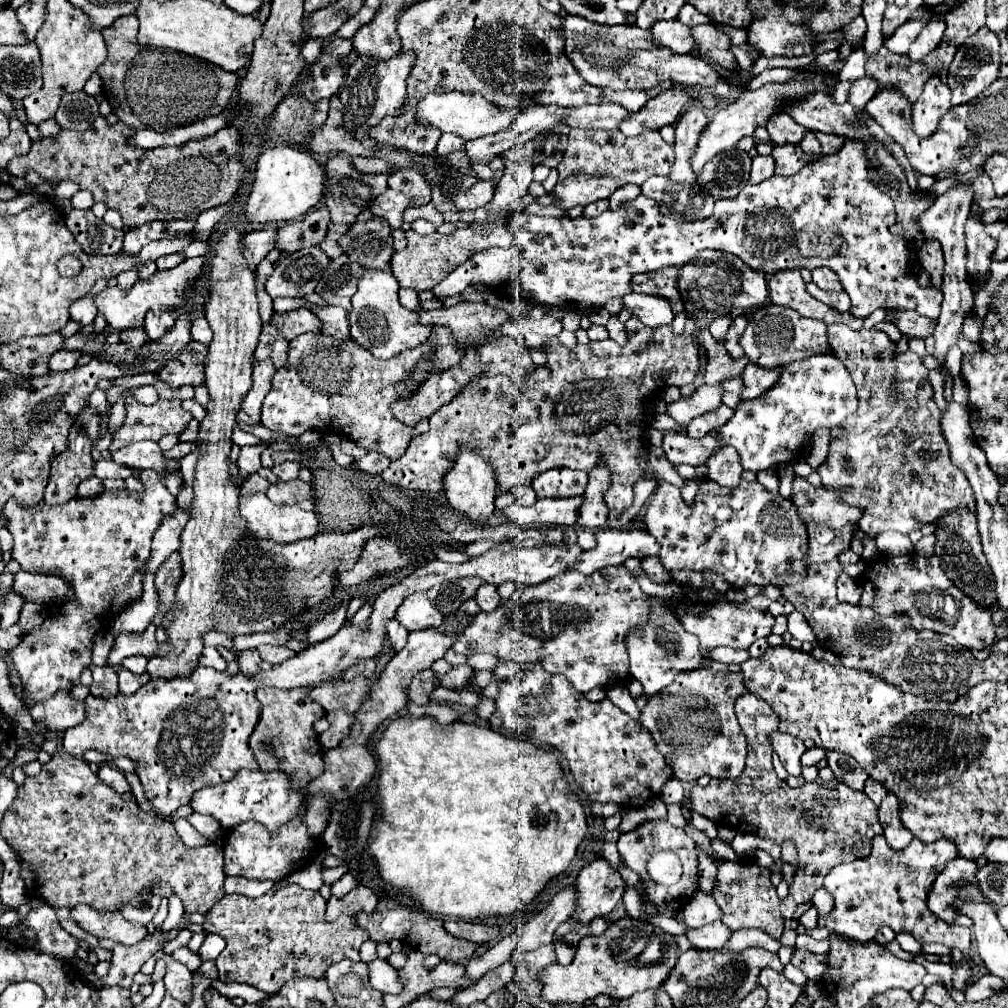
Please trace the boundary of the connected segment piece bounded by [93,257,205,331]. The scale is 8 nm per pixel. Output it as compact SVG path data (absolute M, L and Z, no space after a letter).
M195 257L195 259L185 259L181 265L177 265L175 269L169 271L157 271L155 275L151 275L151 279L137 279L137 283L131 289L121 289L121 287L107 287L101 293L93 295L95 307L97 311L105 317L107 325L111 329L129 329L135 325L143 325L145 313L151 311L165 311L165 309L173 309L173 307L183 307L185 295L189 293L189 285L193 283L195 277L199 277L201 267L205 263L205 257Z

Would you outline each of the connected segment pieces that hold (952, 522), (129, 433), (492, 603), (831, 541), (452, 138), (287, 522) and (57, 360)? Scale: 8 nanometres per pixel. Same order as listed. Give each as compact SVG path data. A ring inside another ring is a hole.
M949 509L943 511L937 517L937 527L935 527L935 553L941 559L941 567L947 573L947 577L971 599L975 599L981 605L993 607L995 605L995 583L993 583L993 573L987 565L987 559L981 549L979 541L979 531L977 531L977 519L975 513L969 509Z
M127 397L125 409L127 417L123 427L113 433L113 443L109 447L111 453L143 439L159 441L167 433L183 433L193 419L191 413L181 407L179 399L159 399L153 405L143 405L135 397Z
M485 583L485 585L481 585L479 587L479 591L477 591L477 605L479 605L479 609L483 611L483 613L491 613L491 611L495 611L495 607L497 607L497 603L499 603L499 593L497 593L497 587L495 585L489 585L489 583Z
M795 477L793 479L793 499L791 501L797 507L799 517L807 525L807 535L809 535L807 537L809 549L805 551L807 565L833 561L841 551L849 549L849 543L855 537L855 531L857 531L857 525L859 525L859 517L863 515L861 509L839 503L835 493L831 493L825 487L821 487L821 489L813 487L811 483L807 483L805 477Z
M443 135L437 143L437 155L447 155L447 153L455 153L455 151L463 151L463 139L457 135Z
M239 493L239 515L247 521L247 531L259 539L273 539L277 543L293 543L299 539L315 537L317 531L317 517L313 511L303 511L297 505L277 505L265 493L243 495Z
M59 351L51 355L49 369L51 371L69 371L75 367L75 361L79 359L81 351Z

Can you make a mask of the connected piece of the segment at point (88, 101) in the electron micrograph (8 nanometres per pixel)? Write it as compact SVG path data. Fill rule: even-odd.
M85 91L67 93L61 99L59 109L55 113L55 121L59 123L59 127L73 131L85 131L97 117L99 117L99 103Z

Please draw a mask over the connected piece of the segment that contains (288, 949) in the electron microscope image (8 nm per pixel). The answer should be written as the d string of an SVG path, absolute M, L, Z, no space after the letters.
M287 885L279 891L269 891L257 899L245 897L245 895L225 895L219 899L211 911L205 913L203 929L207 933L221 935L227 941L225 951L217 957L217 969L219 969L219 981L223 983L247 983L253 985L269 995L277 993L281 985L295 977L323 977L327 967L341 961L361 961L359 947L363 941L367 941L367 933L355 925L353 917L339 917L337 921L329 923L323 917L323 897L317 891L307 891L299 885Z

